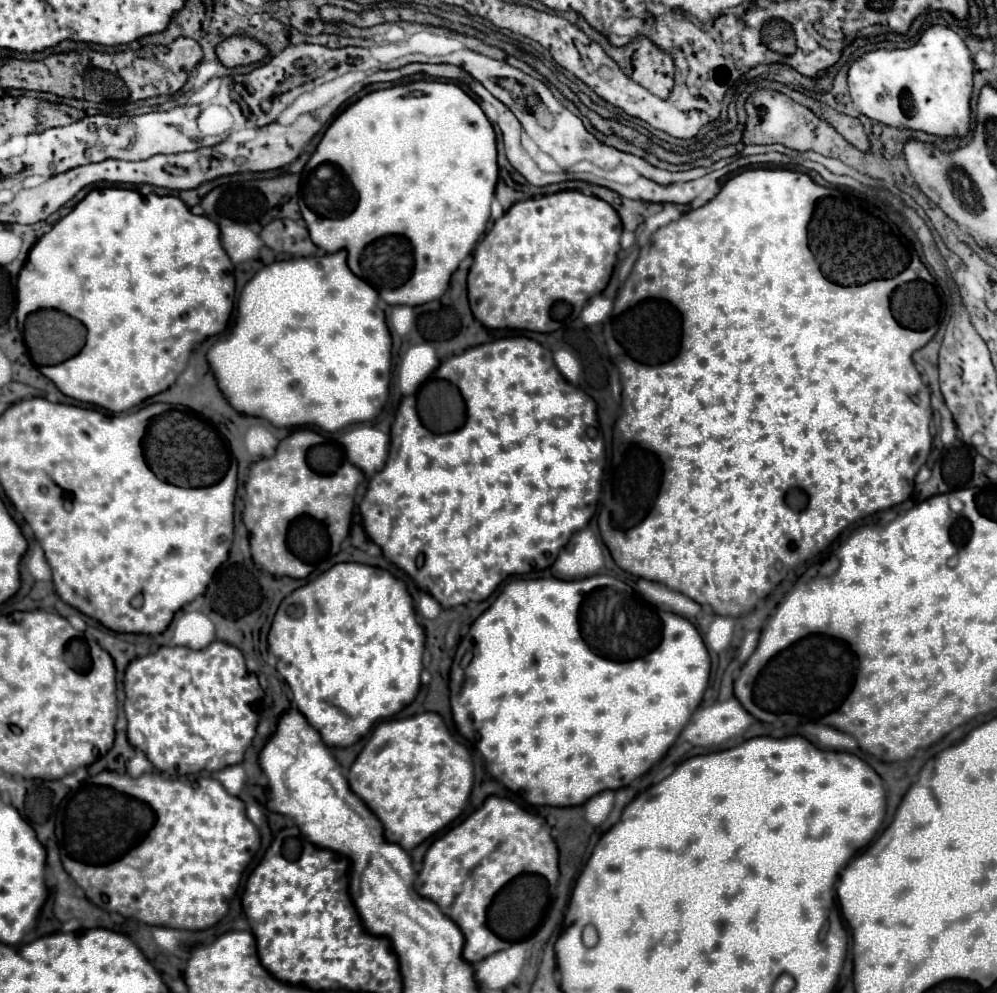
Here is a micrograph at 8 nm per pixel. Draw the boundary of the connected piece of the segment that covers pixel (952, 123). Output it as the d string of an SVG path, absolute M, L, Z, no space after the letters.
M929 27L917 45L909 49L879 49L859 57L849 69L849 95L853 105L869 119L895 129L913 129L937 137L965 137L971 127L973 57L963 39L949 27Z

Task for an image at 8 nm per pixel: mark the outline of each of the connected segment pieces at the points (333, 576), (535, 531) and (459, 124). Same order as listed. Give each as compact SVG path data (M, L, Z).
M337 563L317 579L299 587L279 605L267 641L271 653L277 657L279 675L293 691L293 703L329 747L349 747L357 743L377 721L393 717L409 705L419 691L425 633L417 625L405 585L379 567Z
M507 337L507 339L493 341L493 343L471 347L465 353L455 355L455 357L447 359L445 363L441 363L439 369L435 371L435 375L439 379L447 379L461 387L461 395L467 405L465 425L461 429L445 429L445 435L431 433L427 427L423 427L419 423L415 397L405 397L391 428L389 459L385 463L385 467L369 479L367 491L359 505L359 513L363 517L365 533L371 537L371 541L375 545L381 547L383 555L393 565L397 565L401 571L405 571L421 589L427 589L441 603L441 607L449 609L449 607L465 605L473 599L475 601L488 599L499 587L499 583L511 575L523 575L523 573L541 571L541 569L551 567L553 561L557 559L559 549L569 541L569 537L575 531L585 529L585 525L589 523L589 519L595 513L605 453L603 453L603 439L599 433L599 423L597 423L597 413L595 413L597 411L595 401L589 395L585 395L581 389L569 385L561 377L561 373L557 371L555 363L553 363L551 351L547 351L545 347L541 347L539 343L535 343L527 337Z
M415 81L407 85L397 85L381 91L373 91L351 107L347 107L325 131L323 139L319 141L315 153L307 161L301 173L301 195L299 195L299 209L307 223L311 241L327 253L337 253L345 249L349 253L349 269L363 281L367 281L379 297L389 305L423 305L433 299L439 299L447 287L451 273L457 265L471 253L477 239L485 233L489 221L489 207L495 195L497 183L497 147L495 147L495 133L491 123L487 121L485 113L459 85L455 83L441 83L441 81Z

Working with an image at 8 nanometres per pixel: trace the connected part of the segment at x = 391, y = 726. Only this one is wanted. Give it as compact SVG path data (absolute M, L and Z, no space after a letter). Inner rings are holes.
M421 713L409 719L379 723L369 743L351 765L347 779L351 791L361 797L383 823L387 841L411 851L425 839L443 831L463 813L473 785L473 763L467 749L451 737L437 713Z

